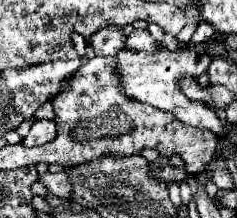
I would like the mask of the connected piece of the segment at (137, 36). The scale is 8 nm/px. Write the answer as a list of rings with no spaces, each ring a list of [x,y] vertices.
[[[134,30],[126,40],[128,50],[156,50],[158,42],[150,36],[148,30]]]

